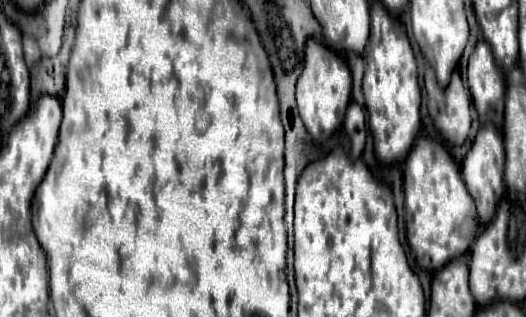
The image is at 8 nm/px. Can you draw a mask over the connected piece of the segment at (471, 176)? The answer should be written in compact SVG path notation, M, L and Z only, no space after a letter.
M483 125L467 153L461 165L463 181L467 185L467 191L475 199L477 213L481 223L489 223L495 217L497 205L505 195L505 183L503 183L503 171L505 171L505 149L503 149L503 137L493 125Z

